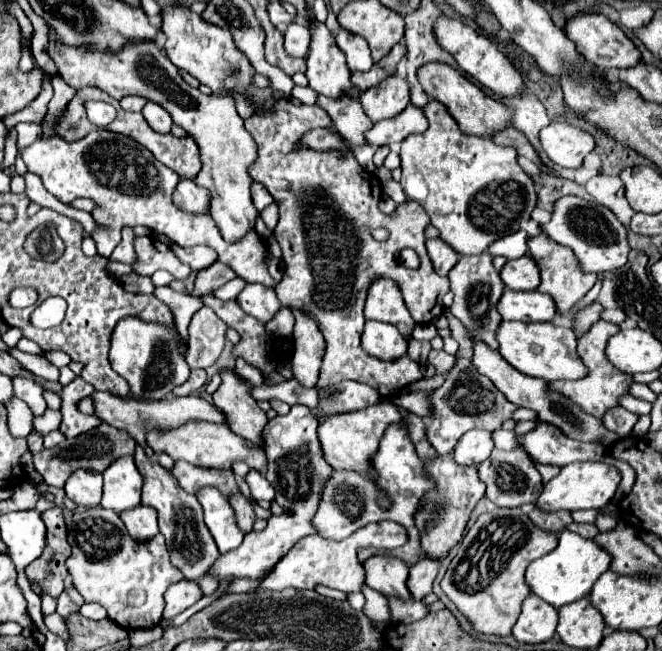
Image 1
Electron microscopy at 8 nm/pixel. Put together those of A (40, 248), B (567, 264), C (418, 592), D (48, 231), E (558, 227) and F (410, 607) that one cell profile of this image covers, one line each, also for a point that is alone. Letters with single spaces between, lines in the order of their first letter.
A D
B
C
E
F

